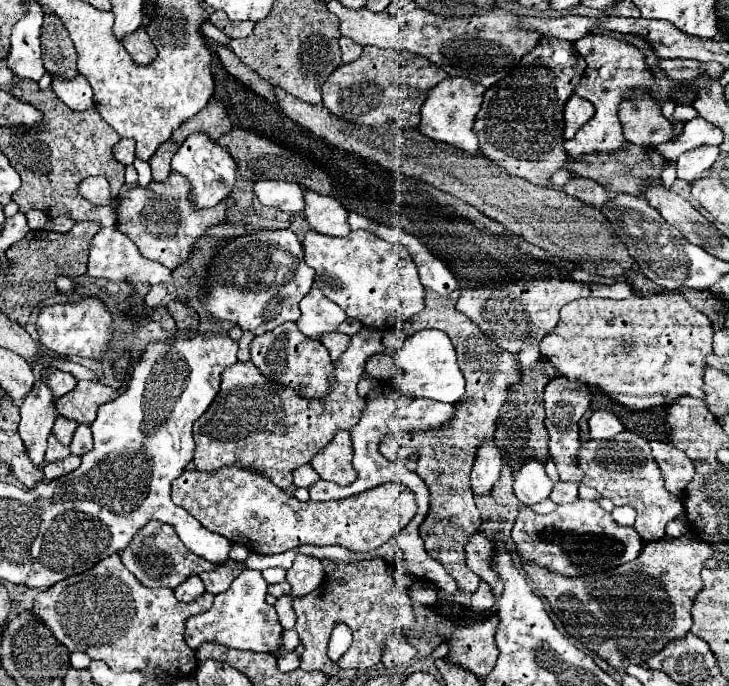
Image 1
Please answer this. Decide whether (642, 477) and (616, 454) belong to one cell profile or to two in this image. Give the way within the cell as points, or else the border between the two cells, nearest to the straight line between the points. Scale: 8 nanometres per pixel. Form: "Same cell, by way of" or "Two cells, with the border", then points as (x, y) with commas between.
Same cell, by way of (627, 462)

